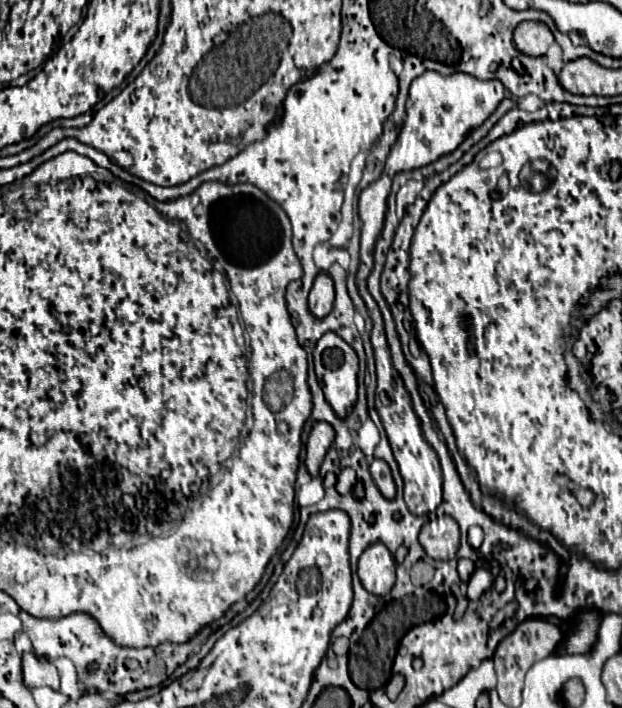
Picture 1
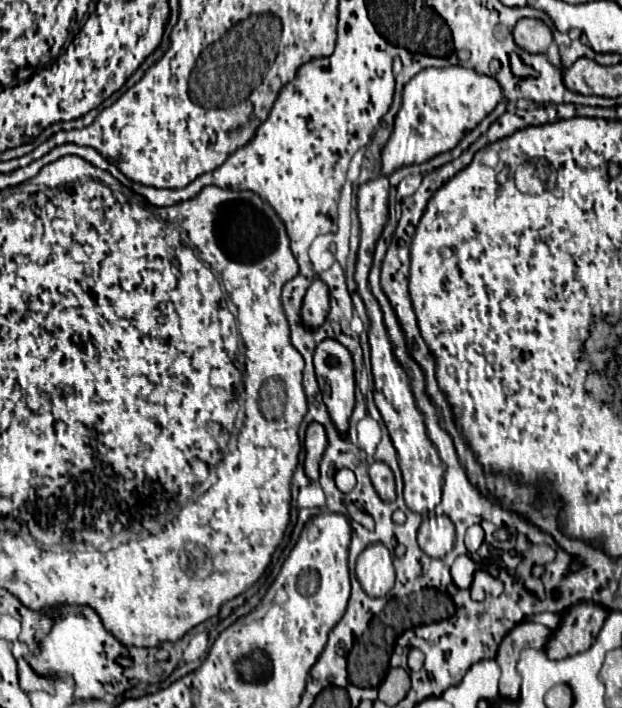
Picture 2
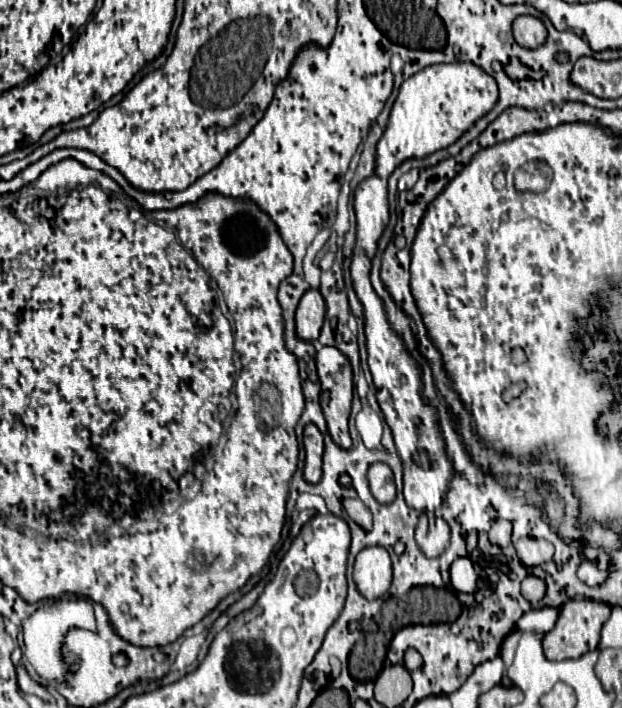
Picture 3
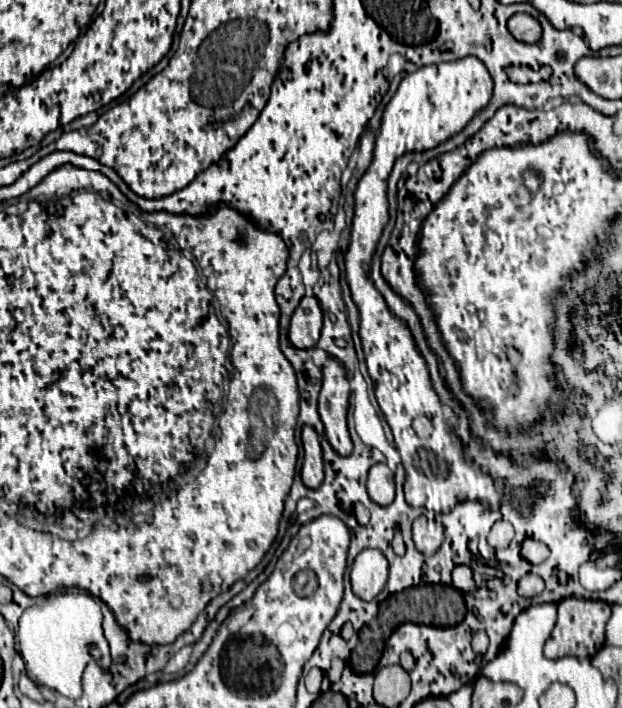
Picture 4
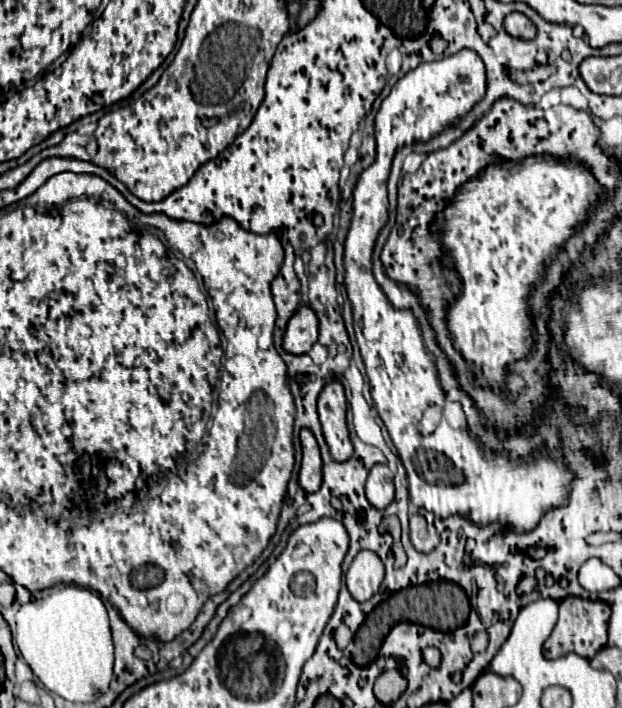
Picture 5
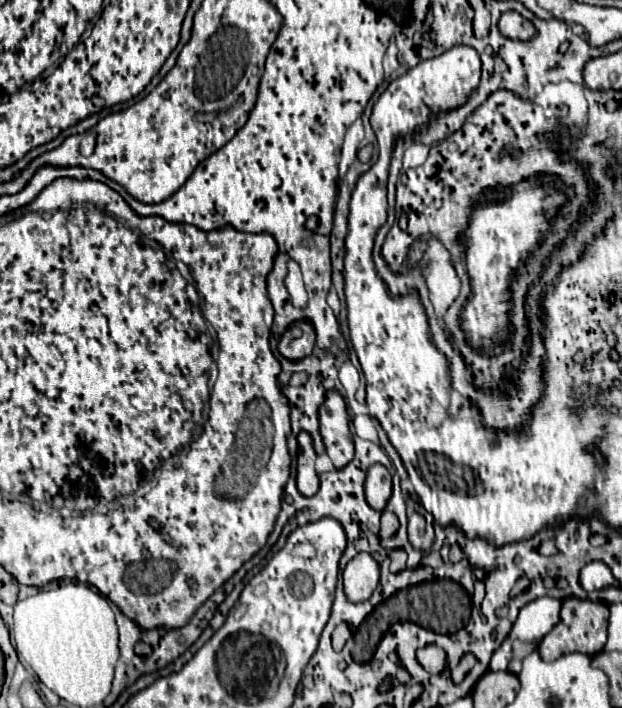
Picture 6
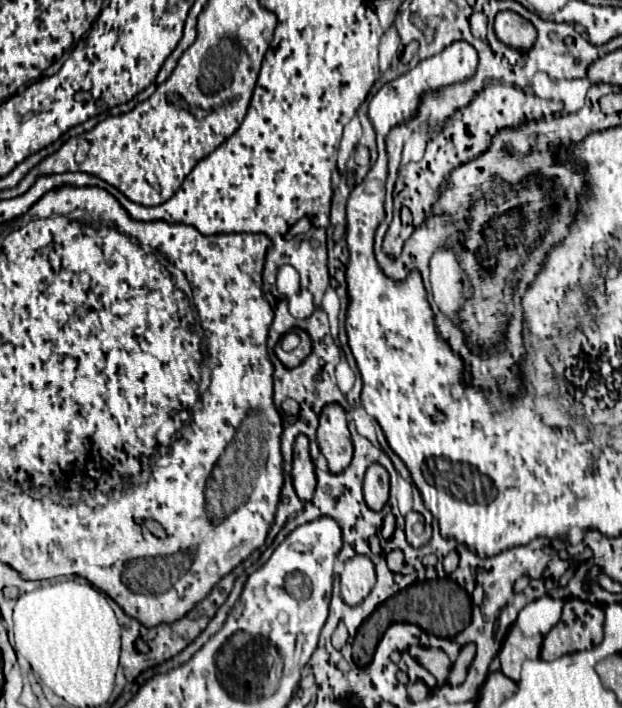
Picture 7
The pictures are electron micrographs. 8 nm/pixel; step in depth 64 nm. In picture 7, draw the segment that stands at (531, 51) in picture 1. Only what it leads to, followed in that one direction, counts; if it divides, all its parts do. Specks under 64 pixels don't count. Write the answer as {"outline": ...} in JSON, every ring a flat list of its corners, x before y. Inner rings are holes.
{"outline":[[500,12,494,20,494,30,512,48,530,48,536,40,536,28,516,12]]}

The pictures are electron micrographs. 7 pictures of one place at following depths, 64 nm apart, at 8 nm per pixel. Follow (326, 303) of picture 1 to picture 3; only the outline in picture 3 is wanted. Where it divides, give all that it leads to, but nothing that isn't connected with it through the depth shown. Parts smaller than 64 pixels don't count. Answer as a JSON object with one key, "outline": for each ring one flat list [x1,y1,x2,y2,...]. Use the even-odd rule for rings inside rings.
{"outline":[[310,288,296,310,296,332,298,338,314,342,320,334,322,322,326,316,326,304,324,298,320,296,320,288]]}

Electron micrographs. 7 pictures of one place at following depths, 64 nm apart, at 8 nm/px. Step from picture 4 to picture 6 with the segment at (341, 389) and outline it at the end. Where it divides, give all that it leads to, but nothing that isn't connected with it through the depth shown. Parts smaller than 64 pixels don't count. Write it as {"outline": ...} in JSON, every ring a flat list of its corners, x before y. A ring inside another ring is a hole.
{"outline":[[328,390,328,396,320,406,320,434,326,446,326,454,334,466,346,466,354,456,354,444,348,430,346,404,338,390]]}

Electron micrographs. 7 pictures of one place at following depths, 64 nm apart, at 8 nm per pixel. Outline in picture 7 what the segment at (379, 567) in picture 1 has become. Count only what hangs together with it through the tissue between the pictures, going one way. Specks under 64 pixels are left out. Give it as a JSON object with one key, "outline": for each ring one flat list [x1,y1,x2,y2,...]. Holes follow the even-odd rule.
{"outline":[[354,556,348,560,340,572,340,584,344,602,350,606,360,604,376,584,376,570,372,560,368,560,368,556]]}

